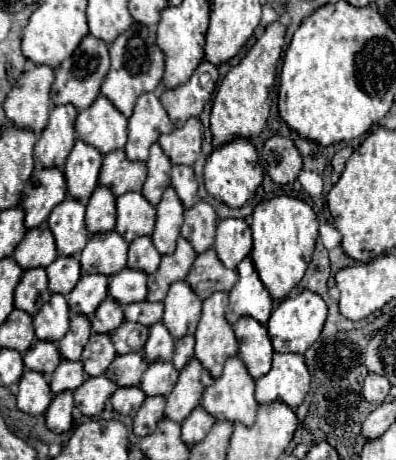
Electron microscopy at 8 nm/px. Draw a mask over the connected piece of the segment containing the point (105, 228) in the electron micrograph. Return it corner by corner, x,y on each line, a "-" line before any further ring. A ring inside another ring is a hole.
98,186
86,206
86,228
90,234
100,234
114,230
114,224
116,224
116,196
108,188

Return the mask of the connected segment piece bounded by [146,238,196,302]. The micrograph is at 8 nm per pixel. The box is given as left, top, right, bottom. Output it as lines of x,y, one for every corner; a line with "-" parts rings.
178,238
178,246
174,254
162,256
160,268
154,274
148,274
150,282
148,282
148,302
162,302
170,284
184,280
192,262
196,258
194,248
190,246
190,242
186,238

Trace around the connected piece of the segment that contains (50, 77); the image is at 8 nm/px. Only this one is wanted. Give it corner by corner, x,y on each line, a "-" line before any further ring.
34,66
24,72
14,88
6,94
4,114
6,118
22,128
40,134
46,128
48,114
52,108
50,86
54,82
54,72
48,66

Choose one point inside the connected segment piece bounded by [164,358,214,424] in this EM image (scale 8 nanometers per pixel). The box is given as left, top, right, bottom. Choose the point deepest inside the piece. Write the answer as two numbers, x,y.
187,393

